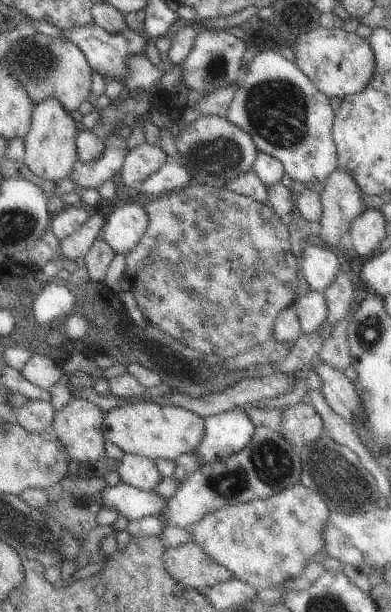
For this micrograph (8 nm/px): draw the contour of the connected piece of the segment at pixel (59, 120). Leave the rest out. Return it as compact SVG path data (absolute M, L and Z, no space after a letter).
M47 97L43 102L35 104L31 113L31 124L25 135L25 156L23 162L28 169L48 181L58 181L69 177L72 168L78 163L77 137L80 133L77 122L56 99Z

